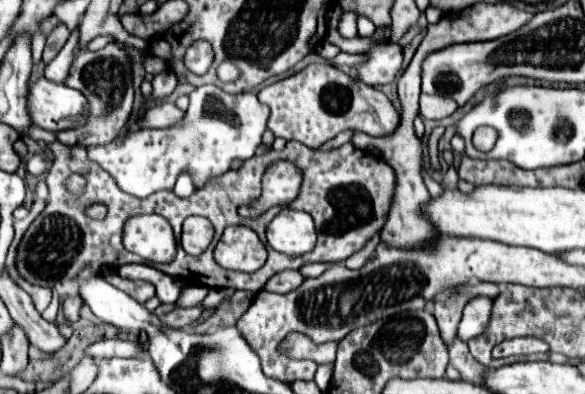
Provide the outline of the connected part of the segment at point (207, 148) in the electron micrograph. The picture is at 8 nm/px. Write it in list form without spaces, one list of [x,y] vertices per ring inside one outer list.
[[[205,85],[193,89],[189,99],[191,103],[185,111],[185,119],[177,127],[139,129],[119,135],[109,145],[87,147],[89,161],[95,161],[111,173],[125,193],[145,199],[155,191],[173,189],[181,171],[191,171],[195,187],[201,187],[207,179],[223,175],[233,159],[255,155],[269,113],[269,109],[257,101],[257,95],[229,95],[215,85]]]

